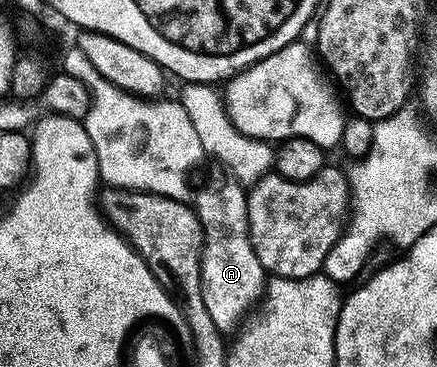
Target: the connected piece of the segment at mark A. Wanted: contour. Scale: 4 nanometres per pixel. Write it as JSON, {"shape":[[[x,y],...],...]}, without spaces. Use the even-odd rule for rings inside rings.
{"shape":[[[229,180],[223,186],[210,186],[198,194],[196,209],[206,243],[202,249],[202,287],[204,305],[212,315],[216,328],[230,336],[239,329],[240,323],[261,303],[268,285],[268,275],[254,251],[250,239],[250,221],[248,220],[248,190],[245,185]]]}

